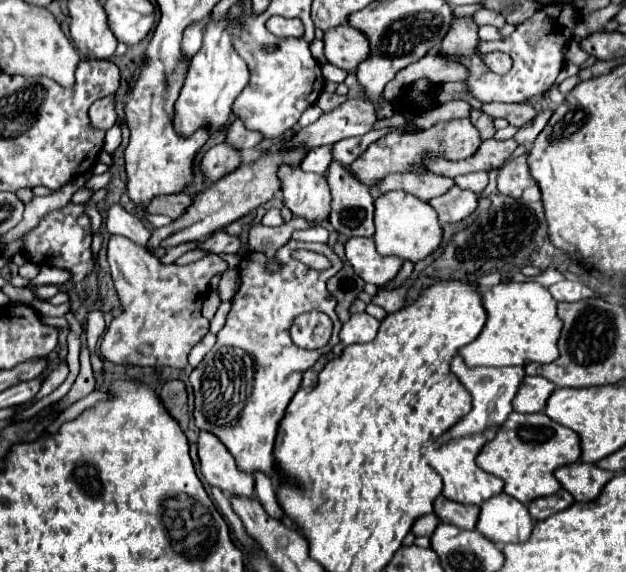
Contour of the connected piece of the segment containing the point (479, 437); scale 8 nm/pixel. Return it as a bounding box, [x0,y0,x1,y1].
[424,355,524,505]

